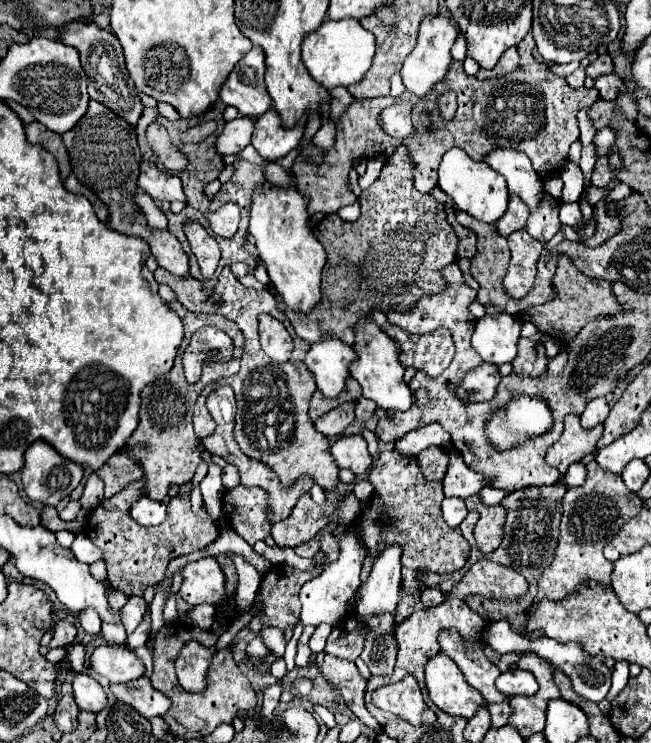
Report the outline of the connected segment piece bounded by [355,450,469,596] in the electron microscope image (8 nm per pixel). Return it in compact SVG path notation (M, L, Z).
M397 450L381 452L379 460L369 472L369 482L375 486L375 494L367 510L361 512L355 528L369 548L369 558L365 560L363 580L369 574L369 564L377 554L389 544L401 544L403 556L403 590L411 596L419 596L421 584L417 582L417 572L447 574L461 570L469 558L469 542L463 538L459 528L445 524L441 514L443 488L441 482L429 482L421 476L415 456L405 456Z

